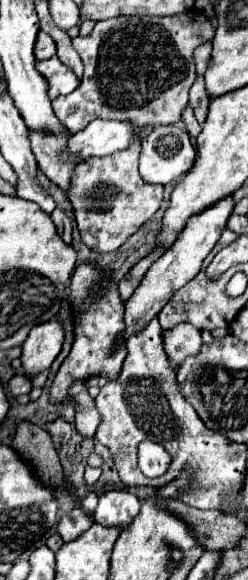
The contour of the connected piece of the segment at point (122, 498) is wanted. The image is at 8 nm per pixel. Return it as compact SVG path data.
M110 490L100 496L100 502L94 510L94 520L102 526L122 526L140 512L140 500L126 490Z

